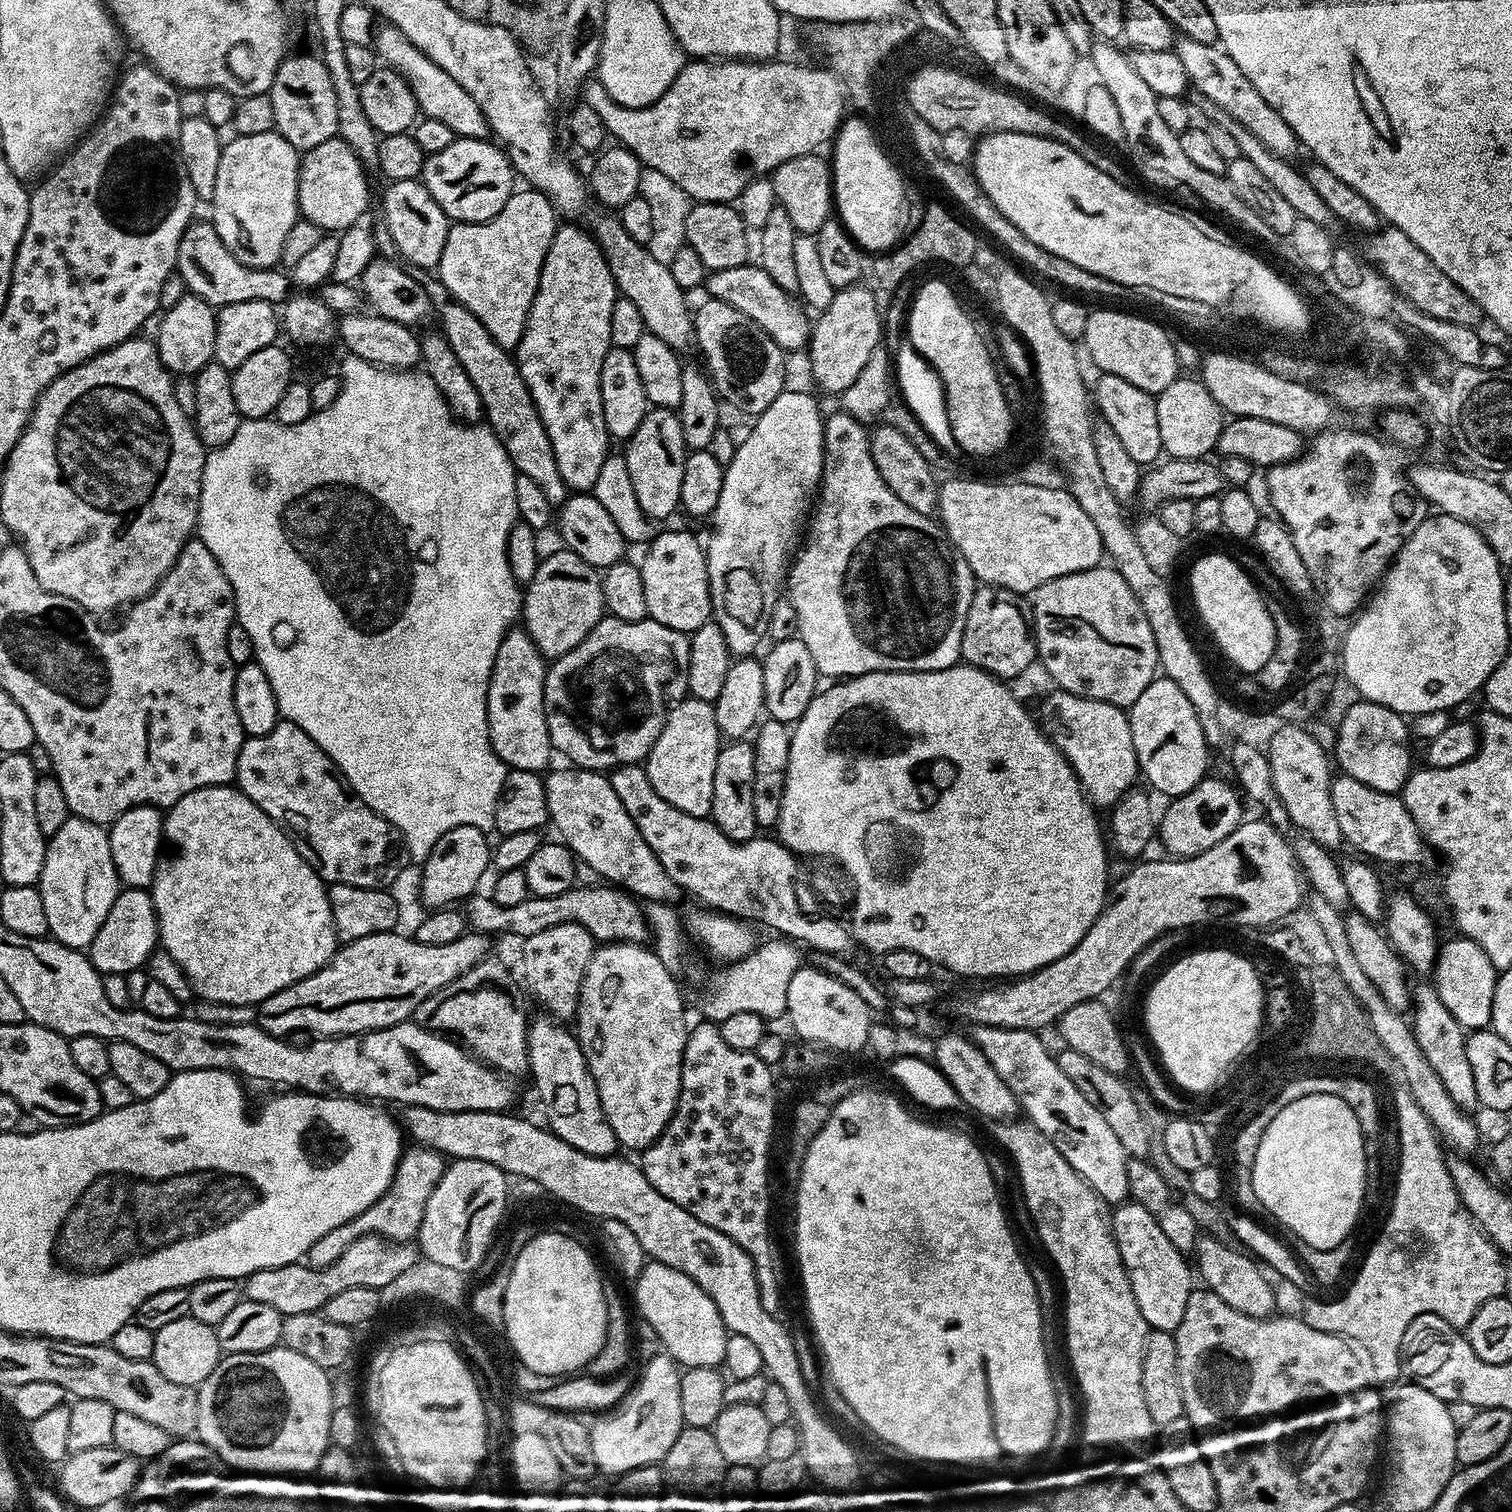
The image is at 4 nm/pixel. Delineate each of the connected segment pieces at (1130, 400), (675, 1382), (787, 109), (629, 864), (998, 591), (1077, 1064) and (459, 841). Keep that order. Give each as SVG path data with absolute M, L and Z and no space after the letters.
M1109 372L1097 377L1096 388L1094 384L1094 404L1099 415L1110 422L1119 441L1123 443L1123 448L1134 462L1141 466L1155 465L1162 456L1162 434L1158 434L1158 410L1153 393L1138 390L1134 382L1126 382L1126 378L1118 378Z
M659 1354L644 1369L640 1372L640 1380L635 1381L634 1387L629 1391L628 1395L624 1397L622 1403L611 1414L605 1415L603 1418L596 1418L590 1424L590 1446L594 1446L594 1462L597 1469L601 1473L605 1472L606 1475L612 1476L611 1478L619 1478L625 1476L630 1470L638 1470L642 1466L650 1466L651 1464L659 1465L666 1458L666 1454L670 1450L670 1446L674 1446L674 1438L678 1438L678 1434L685 1428L685 1422L682 1418L682 1386L680 1385L681 1369L678 1367L675 1360L667 1354Z
M692 60L685 63L662 98L646 107L628 108L610 98L598 78L589 78L580 91L581 103L593 107L605 131L630 149L643 167L658 170L680 186L695 203L733 203L756 177L775 171L790 158L811 155L822 141L831 141L846 108L843 85L827 69L794 62Z
M553 767L544 776L548 819L551 827L560 831L559 839L568 845L573 856L598 870L602 880L609 885L644 902L675 905L676 899L682 896L679 886L670 878L670 874L666 874L654 850L646 846L646 838L642 838L638 826L634 826L634 818L626 814L626 806L618 802L611 779L600 770L564 767L568 768Z
M991 586L977 587L972 595L970 610L966 610L966 626L962 630L960 659L963 663L981 668L997 680L1009 682L1038 659L1036 637L1032 635L1029 609L1021 593Z
M1065 1047L1063 1051L1055 1053L1058 1068L1065 1072L1066 1077L1070 1078L1074 1085L1078 1086L1078 1093L1102 1114L1103 1121L1111 1127L1111 1132L1115 1133L1115 1137L1122 1142L1125 1154L1133 1160L1148 1159L1149 1131L1146 1130L1145 1119L1142 1118L1142 1113L1134 1102L1133 1089L1124 1081L1125 1077L1110 1070L1102 1070L1098 1062L1090 1062L1090 1058L1086 1058L1086 1054L1078 1054L1078 1050Z
M455 828L442 834L442 838L438 838L438 842L422 862L424 873L420 876L420 900L425 904L425 909L435 910L455 905L457 902L467 900L479 889L476 887L479 886L484 871L490 868L490 840L488 844L488 840L484 836L487 835L485 829L482 828Z

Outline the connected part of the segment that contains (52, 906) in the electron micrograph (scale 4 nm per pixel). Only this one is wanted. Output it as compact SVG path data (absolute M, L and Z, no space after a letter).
M69 815L66 823L59 828L58 834L51 836L47 845L38 887L42 894L42 906L46 906L46 922L51 939L65 944L67 948L87 949L94 934L98 934L106 914L110 914L110 906L114 906L116 894L122 888L120 878L116 874L114 858L110 858L108 828L81 816Z

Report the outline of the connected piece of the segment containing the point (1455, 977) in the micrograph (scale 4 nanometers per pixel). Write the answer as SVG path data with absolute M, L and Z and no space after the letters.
M1467 938L1455 939L1448 940L1445 944L1443 941L1436 953L1434 983L1438 998L1442 998L1442 1006L1454 1014L1454 1018L1465 1030L1487 1029L1492 1023L1498 969L1494 962L1490 962L1490 958L1486 958L1486 950L1482 950L1478 942Z

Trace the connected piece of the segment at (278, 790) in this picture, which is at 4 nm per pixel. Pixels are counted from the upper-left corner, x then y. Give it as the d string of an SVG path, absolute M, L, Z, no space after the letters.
M281 719L274 726L274 730L270 730L270 734L250 736L245 739L243 746L240 748L240 753L238 754L235 783L238 785L241 792L245 792L271 820L276 821L276 823L287 832L288 837L292 840L292 844L298 850L298 854L302 854L302 858L306 858L306 862L319 874L321 880L327 882L329 885L349 884L350 886L362 886L363 888L387 889L389 886L392 886L388 884L394 883L395 880L399 878L400 871L402 871L407 864L410 864L408 847L405 846L404 837L400 835L399 830L397 830L389 820L382 818L374 810L370 810L370 806L366 806L366 802L362 802L362 798L358 798L358 794L352 789L348 779L338 770L338 766L298 725L291 724L289 720Z

